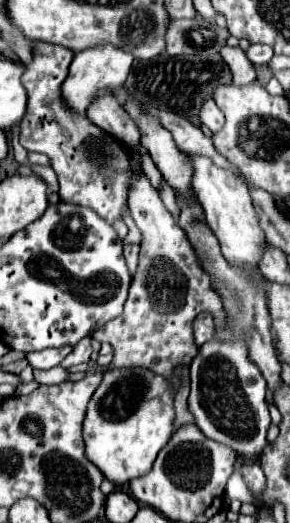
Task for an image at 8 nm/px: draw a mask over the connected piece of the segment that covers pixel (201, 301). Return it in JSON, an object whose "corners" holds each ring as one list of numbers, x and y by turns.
{"corners":[[145,175,139,183,135,183,135,187,131,187,129,213,143,235,137,275,131,281,123,313,99,327,93,339,113,345,115,357,109,369,129,365,151,367,153,371,159,371,159,375,167,375,167,379,179,387,179,379,173,377,173,369,181,363,189,365,197,355,191,329,193,319,201,311,209,311,217,323,223,317,223,303,213,291,209,275,199,267,199,263,195,263,195,253,185,231,177,227,175,219,165,209,159,193,151,187]]}

